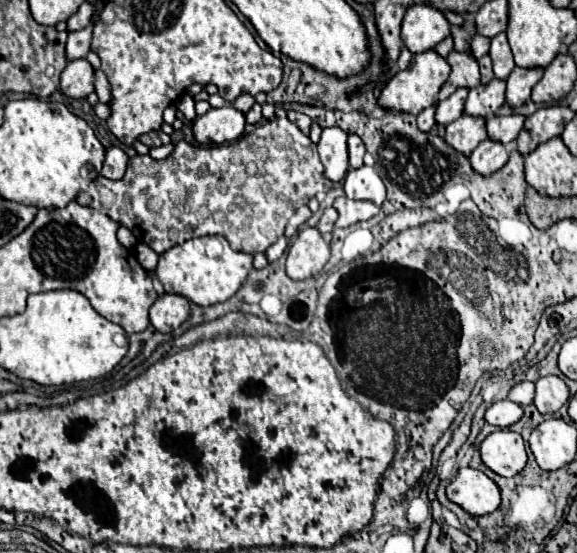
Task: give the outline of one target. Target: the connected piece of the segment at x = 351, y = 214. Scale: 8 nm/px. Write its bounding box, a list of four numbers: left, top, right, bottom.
[334,196,380,228]

